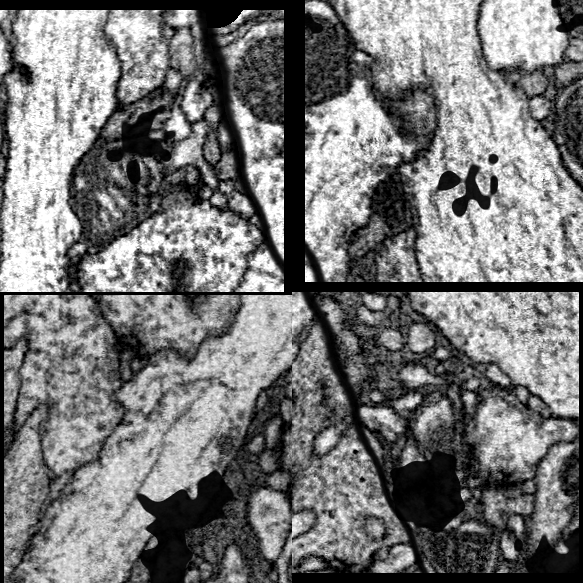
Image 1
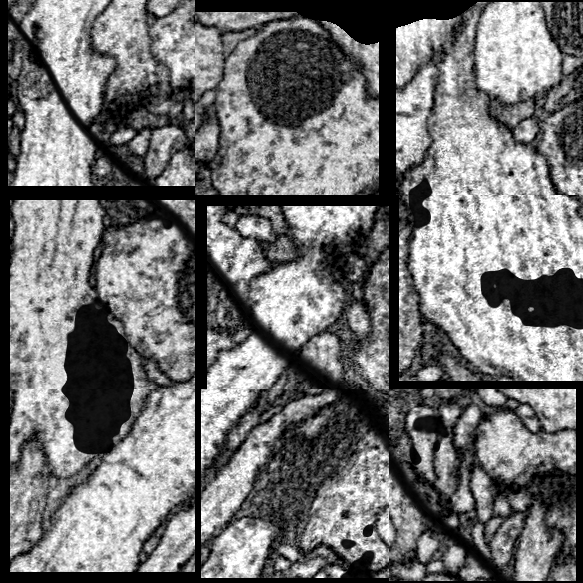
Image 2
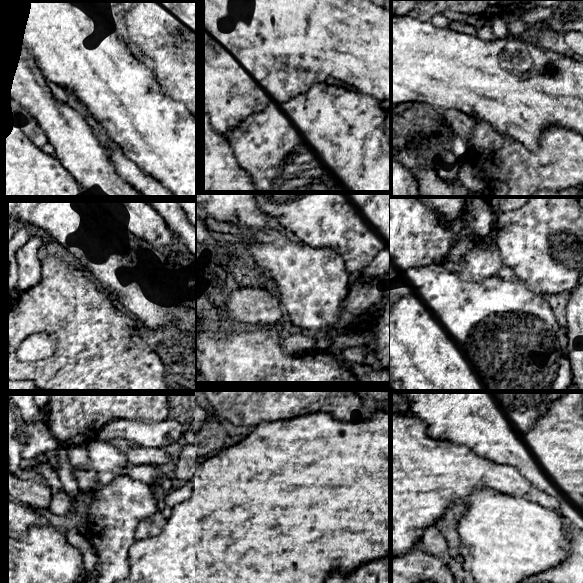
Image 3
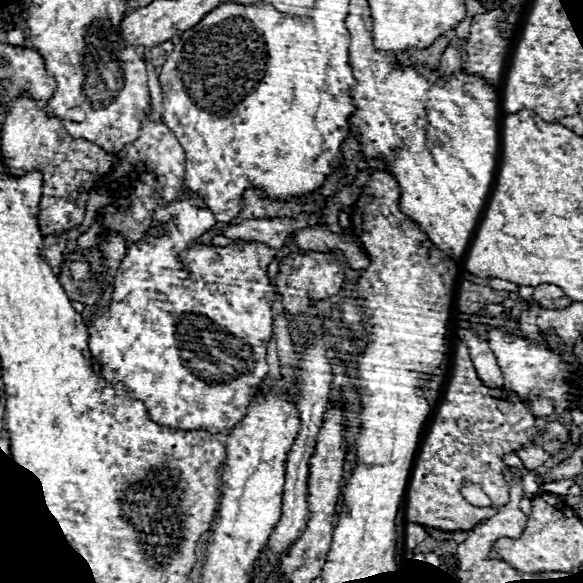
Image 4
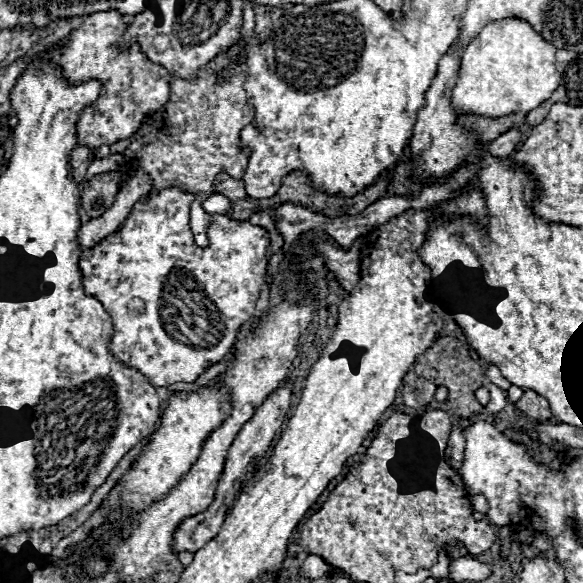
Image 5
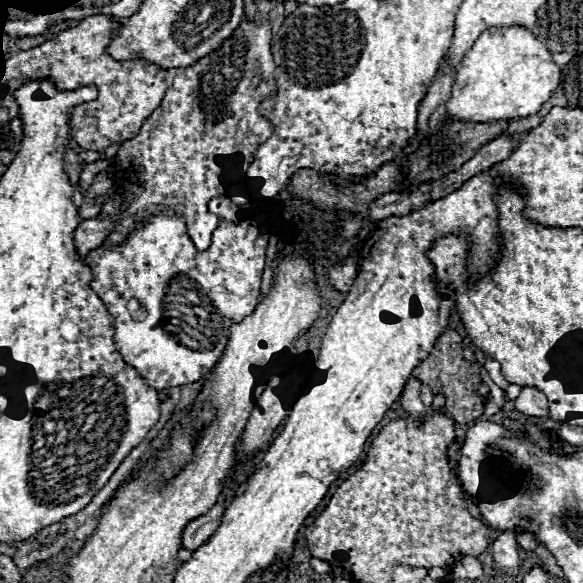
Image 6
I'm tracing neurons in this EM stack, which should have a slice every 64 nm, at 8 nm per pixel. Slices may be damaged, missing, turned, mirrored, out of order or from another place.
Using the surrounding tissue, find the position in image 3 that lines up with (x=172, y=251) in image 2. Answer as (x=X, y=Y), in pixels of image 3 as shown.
(x=344, y=162)

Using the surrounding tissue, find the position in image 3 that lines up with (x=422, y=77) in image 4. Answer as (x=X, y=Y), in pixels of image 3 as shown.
(x=429, y=501)

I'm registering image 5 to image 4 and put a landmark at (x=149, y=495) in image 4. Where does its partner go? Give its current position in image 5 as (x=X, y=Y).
(x=72, y=415)

